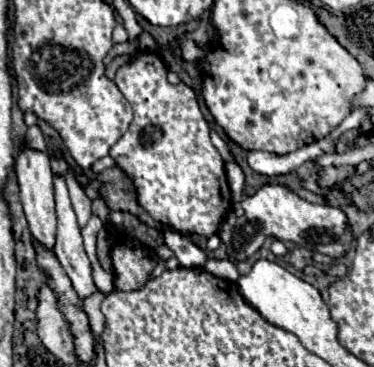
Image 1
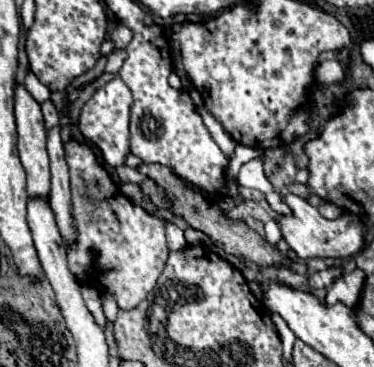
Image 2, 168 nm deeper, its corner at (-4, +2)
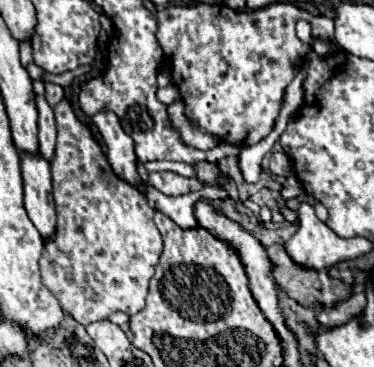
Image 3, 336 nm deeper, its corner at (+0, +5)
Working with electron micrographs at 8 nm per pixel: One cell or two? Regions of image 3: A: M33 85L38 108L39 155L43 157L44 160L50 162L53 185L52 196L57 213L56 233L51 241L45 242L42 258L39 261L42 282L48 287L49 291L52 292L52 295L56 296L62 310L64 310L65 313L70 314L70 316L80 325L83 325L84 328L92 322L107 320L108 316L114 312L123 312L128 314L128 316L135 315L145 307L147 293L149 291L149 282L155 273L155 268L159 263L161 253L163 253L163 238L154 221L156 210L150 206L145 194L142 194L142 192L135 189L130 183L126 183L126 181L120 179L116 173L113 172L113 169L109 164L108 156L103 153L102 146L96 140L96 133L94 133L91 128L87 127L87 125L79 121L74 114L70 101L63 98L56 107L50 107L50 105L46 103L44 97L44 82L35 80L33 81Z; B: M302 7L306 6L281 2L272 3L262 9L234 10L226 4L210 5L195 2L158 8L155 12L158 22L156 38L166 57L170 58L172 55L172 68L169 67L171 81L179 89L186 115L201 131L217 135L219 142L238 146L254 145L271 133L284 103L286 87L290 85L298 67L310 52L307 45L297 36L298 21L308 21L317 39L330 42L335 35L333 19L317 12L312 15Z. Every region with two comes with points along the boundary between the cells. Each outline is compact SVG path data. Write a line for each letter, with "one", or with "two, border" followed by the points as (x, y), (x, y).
A: two, border (53, 108), (56, 139), (51, 162)
B: one

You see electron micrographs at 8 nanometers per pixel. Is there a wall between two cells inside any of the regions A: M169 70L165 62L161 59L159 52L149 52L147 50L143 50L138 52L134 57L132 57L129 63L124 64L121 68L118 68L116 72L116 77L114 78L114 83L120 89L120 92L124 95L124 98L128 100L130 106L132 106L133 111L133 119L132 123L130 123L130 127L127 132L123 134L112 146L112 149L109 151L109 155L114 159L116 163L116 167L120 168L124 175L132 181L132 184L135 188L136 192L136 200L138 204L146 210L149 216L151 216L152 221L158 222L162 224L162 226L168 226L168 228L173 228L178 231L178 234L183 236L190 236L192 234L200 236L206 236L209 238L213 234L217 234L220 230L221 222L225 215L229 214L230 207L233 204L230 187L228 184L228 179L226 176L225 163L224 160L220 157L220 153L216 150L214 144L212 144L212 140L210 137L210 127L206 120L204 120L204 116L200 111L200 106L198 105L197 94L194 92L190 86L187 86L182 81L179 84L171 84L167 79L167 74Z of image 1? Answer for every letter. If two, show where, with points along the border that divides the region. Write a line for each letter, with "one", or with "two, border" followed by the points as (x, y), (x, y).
A: one

